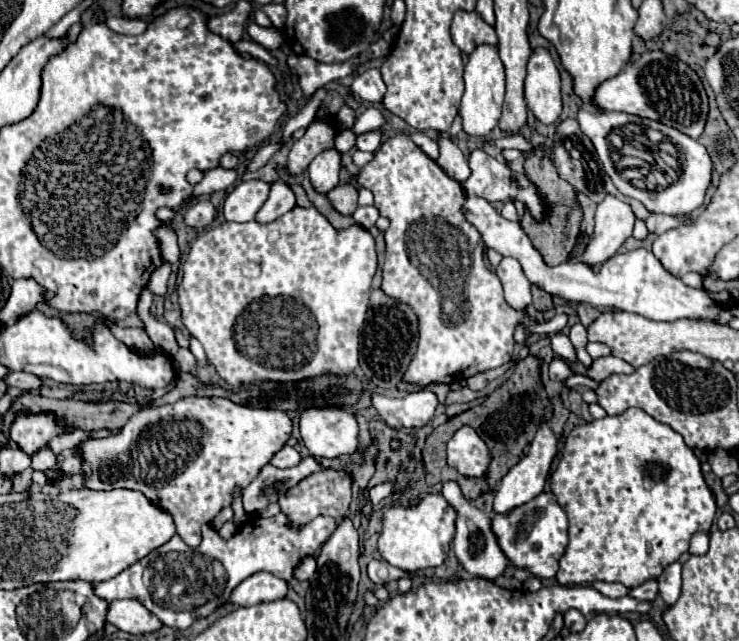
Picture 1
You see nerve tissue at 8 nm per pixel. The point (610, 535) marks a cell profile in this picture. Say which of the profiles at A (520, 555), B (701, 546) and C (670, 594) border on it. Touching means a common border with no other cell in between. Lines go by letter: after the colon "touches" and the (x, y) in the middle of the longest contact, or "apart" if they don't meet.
A: touches (567, 531)
B: touches (692, 537)
C: touches (666, 566)

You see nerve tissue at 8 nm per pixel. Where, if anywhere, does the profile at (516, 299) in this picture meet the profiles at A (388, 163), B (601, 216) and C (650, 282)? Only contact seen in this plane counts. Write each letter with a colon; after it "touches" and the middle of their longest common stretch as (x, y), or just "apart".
A: touches (503, 293)
B: apart
C: touches (520, 266)

